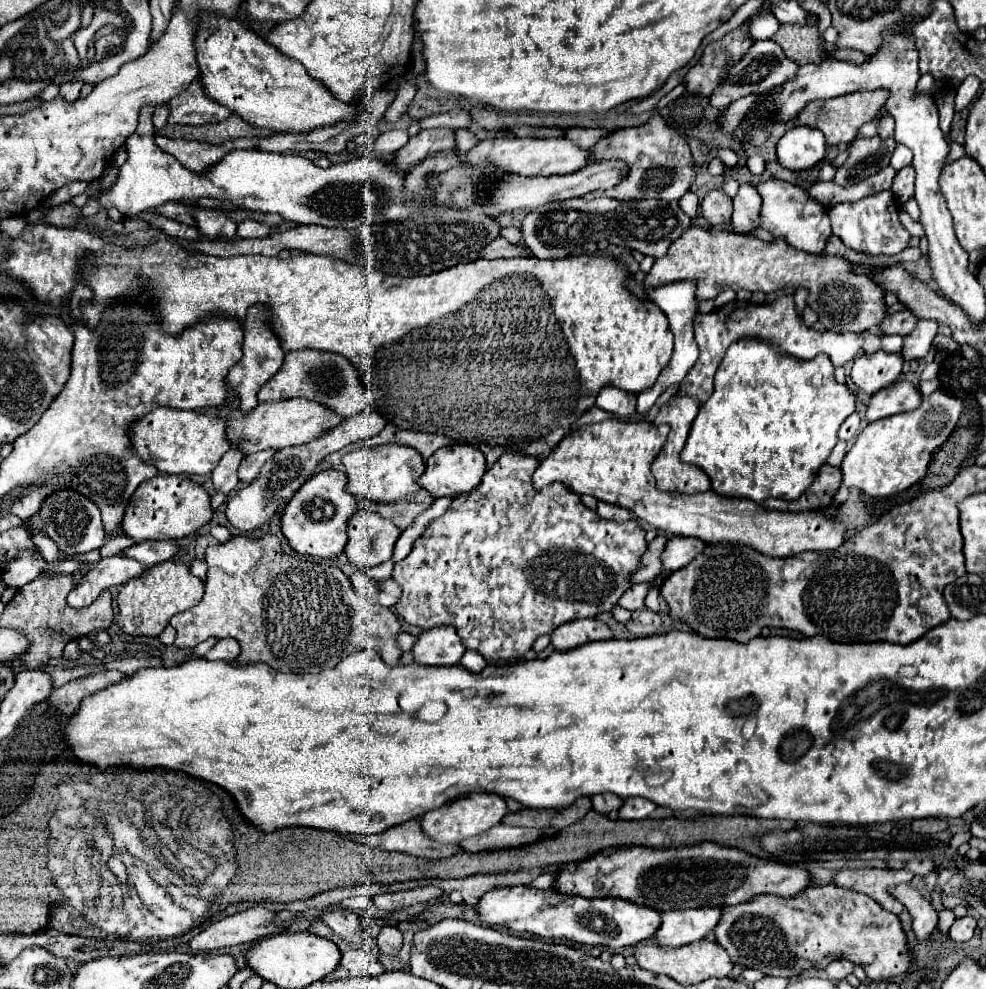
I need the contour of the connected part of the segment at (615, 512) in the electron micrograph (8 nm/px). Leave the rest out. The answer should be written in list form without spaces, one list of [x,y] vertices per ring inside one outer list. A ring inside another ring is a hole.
[[[599,503],[597,505],[597,513],[603,517],[603,519],[611,519],[611,521],[627,521],[629,519],[629,511],[623,509],[623,507],[617,507],[617,505],[609,505],[609,503]]]

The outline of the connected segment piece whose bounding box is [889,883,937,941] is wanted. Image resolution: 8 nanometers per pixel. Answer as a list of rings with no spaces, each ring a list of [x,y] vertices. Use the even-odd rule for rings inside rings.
[[[901,883],[901,885],[895,885],[895,887],[889,887],[889,893],[905,905],[905,909],[911,913],[913,917],[913,929],[917,933],[917,937],[923,941],[927,939],[935,927],[937,927],[937,913],[931,905],[931,901],[921,895],[921,891],[913,885],[907,885],[907,883]]]

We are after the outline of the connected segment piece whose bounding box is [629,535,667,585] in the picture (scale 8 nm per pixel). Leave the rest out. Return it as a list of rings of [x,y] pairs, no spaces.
[[[657,535],[657,537],[647,545],[645,555],[641,557],[637,569],[631,573],[631,579],[629,579],[631,585],[651,581],[653,577],[659,575],[659,571],[661,571],[661,559],[659,559],[659,557],[661,557],[661,549],[665,547],[665,541],[667,541],[665,535]]]

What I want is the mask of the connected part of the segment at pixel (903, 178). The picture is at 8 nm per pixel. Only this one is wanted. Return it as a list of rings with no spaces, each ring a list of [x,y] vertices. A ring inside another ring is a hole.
[[[913,167],[909,169],[901,169],[893,181],[893,193],[899,205],[903,205],[905,201],[909,201],[913,197],[913,181],[915,181],[915,173]]]

